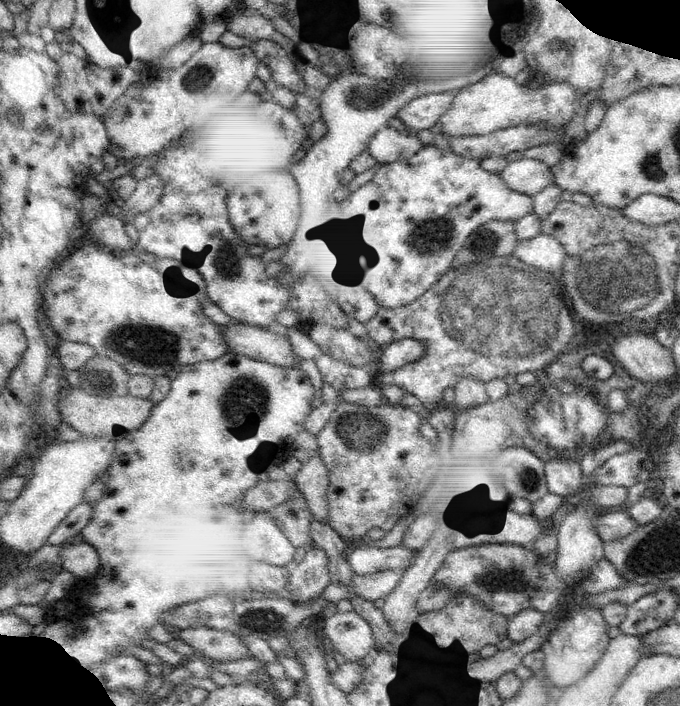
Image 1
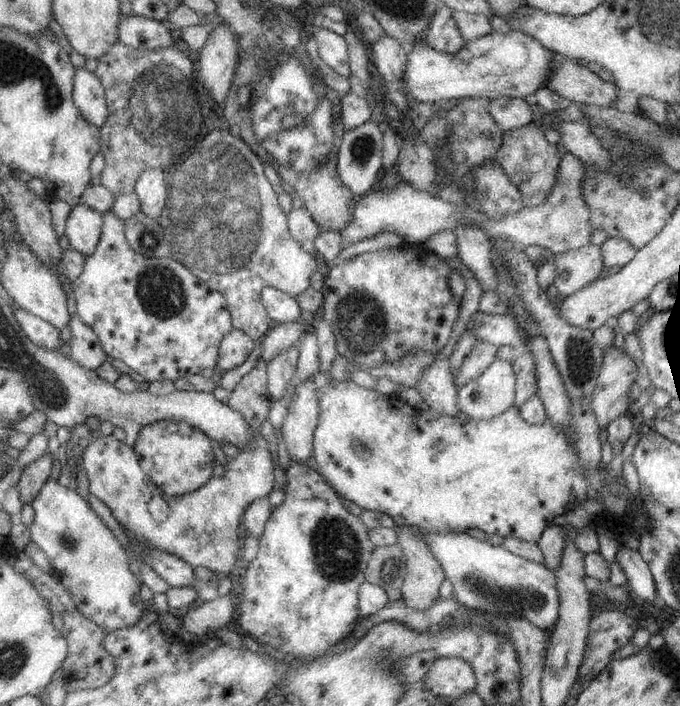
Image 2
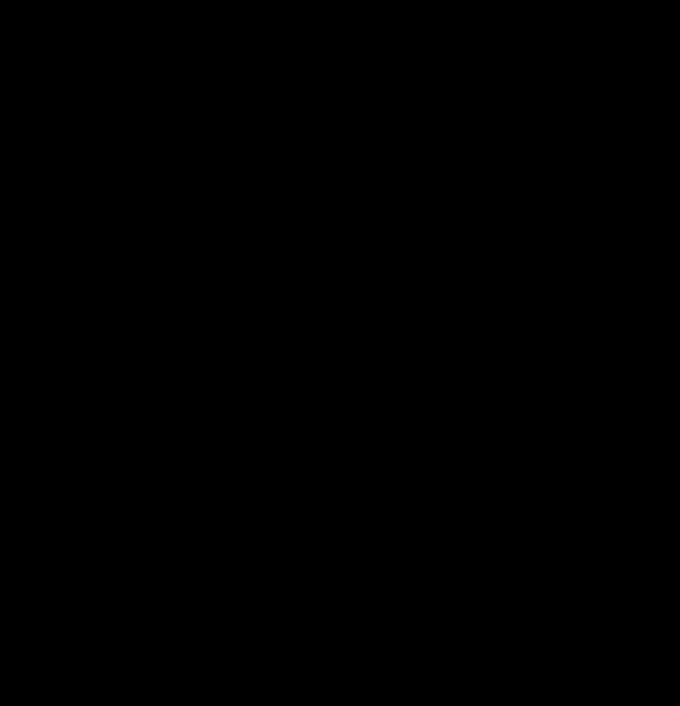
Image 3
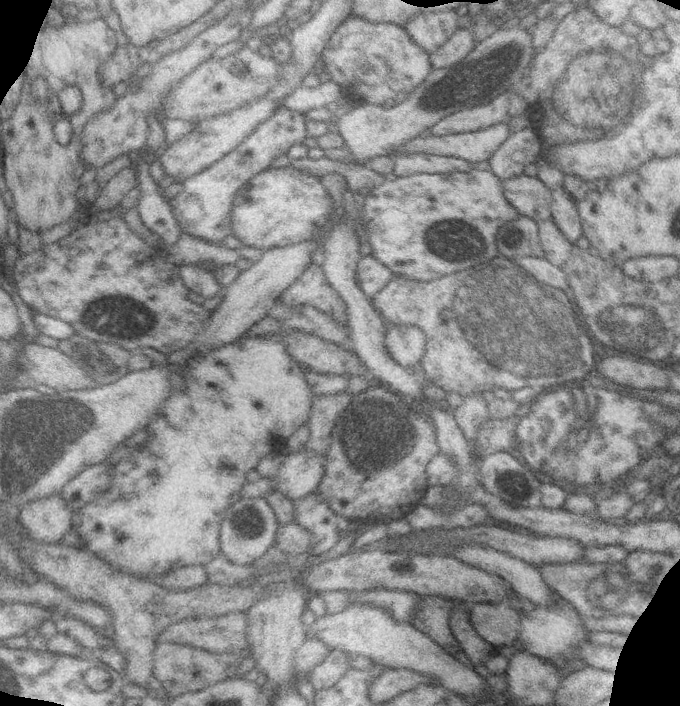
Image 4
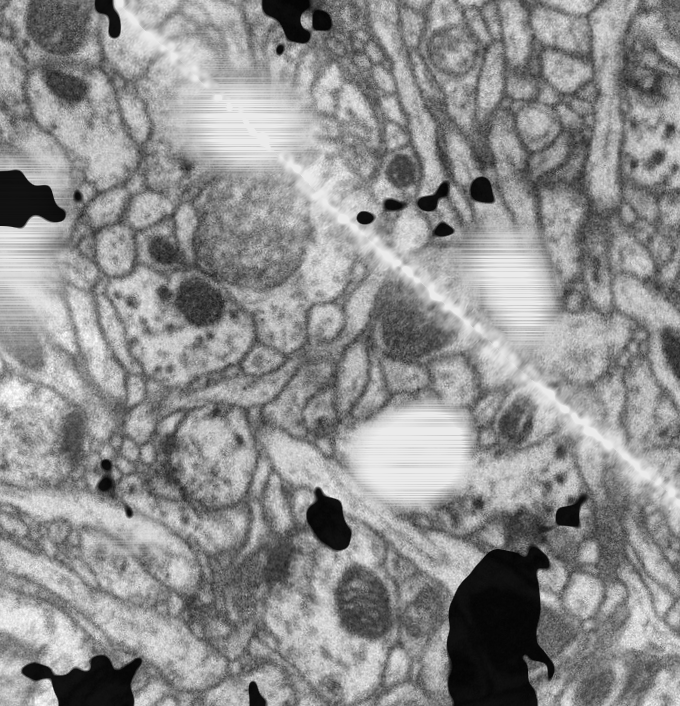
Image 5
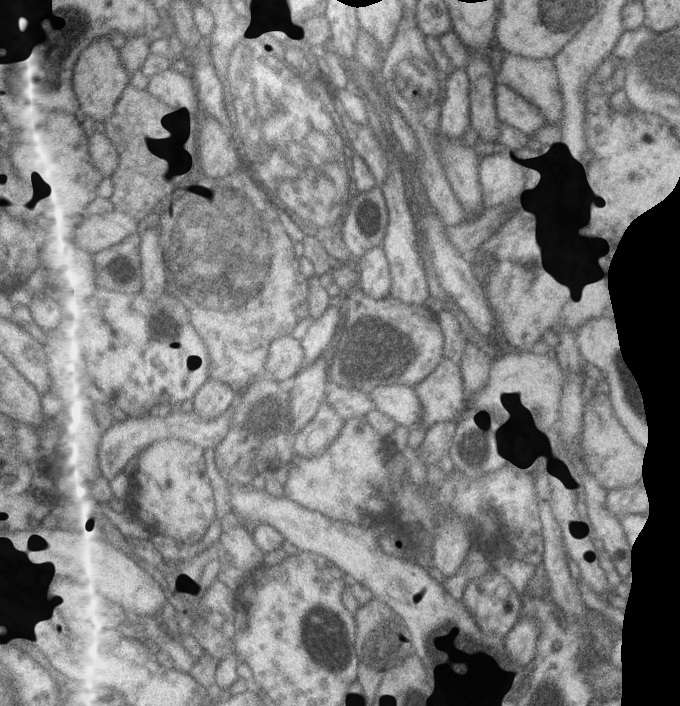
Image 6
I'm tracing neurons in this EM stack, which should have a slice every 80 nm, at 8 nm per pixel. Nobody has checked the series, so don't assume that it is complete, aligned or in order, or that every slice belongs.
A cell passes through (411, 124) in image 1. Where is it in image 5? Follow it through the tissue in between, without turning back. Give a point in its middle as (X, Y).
(53, 310)

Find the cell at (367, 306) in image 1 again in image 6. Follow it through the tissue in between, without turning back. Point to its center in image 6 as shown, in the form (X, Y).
(211, 399)

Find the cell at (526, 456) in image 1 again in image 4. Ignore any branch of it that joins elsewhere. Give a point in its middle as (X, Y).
(508, 478)

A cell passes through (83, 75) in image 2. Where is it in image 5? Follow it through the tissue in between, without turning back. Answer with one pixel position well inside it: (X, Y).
(137, 118)

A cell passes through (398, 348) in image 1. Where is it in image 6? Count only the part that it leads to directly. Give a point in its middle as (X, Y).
(285, 361)

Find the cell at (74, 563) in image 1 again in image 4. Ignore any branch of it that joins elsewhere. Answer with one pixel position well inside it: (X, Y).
(51, 518)

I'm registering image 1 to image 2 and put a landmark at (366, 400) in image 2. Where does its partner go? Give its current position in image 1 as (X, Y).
(288, 423)

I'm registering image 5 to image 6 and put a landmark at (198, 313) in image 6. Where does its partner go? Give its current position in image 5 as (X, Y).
(233, 291)

